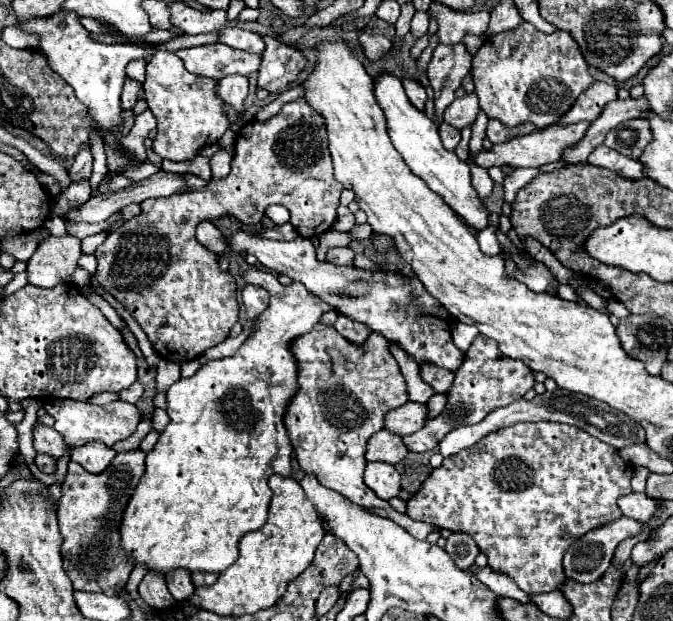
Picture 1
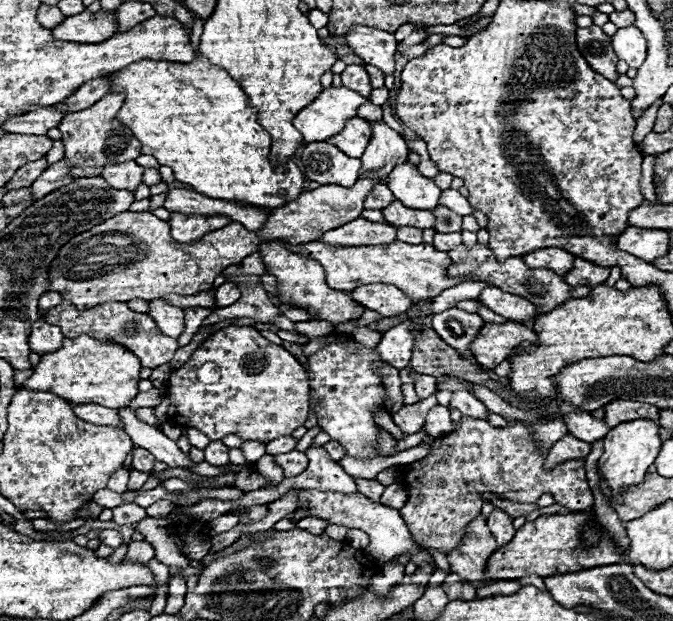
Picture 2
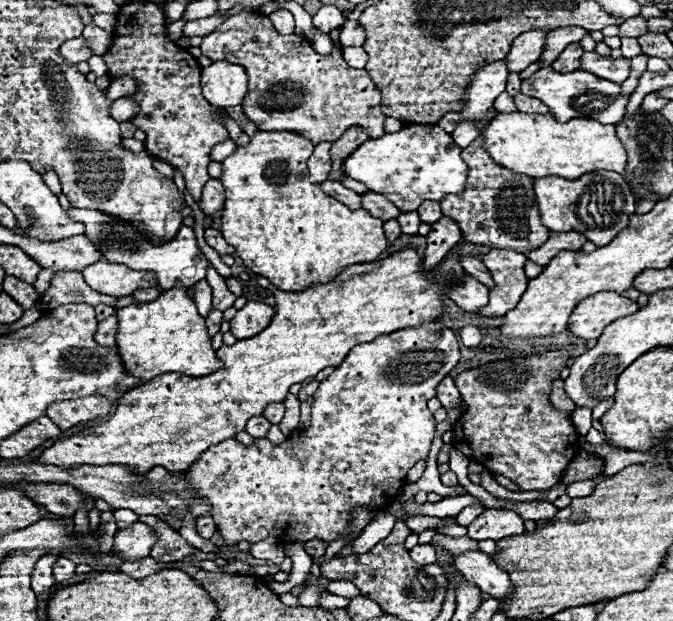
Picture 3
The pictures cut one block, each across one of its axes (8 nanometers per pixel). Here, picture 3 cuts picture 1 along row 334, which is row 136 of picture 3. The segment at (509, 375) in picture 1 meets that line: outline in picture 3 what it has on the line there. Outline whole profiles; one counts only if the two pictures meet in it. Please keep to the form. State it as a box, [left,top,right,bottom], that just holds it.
[440,136,550,252]

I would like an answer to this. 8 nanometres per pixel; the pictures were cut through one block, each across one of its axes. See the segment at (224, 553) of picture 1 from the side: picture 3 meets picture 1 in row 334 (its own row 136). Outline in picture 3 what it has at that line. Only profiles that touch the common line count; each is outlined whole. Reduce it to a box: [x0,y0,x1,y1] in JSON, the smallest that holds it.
[222,130,386,292]

